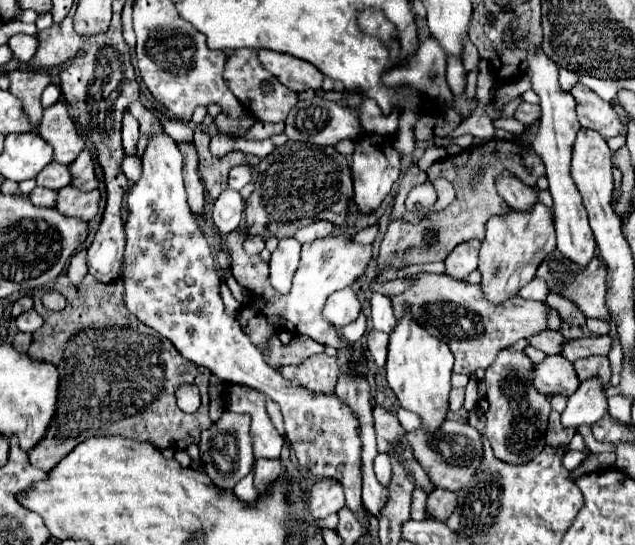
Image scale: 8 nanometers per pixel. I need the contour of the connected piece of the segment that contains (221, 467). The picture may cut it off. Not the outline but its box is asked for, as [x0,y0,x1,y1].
[199,411,255,491]

